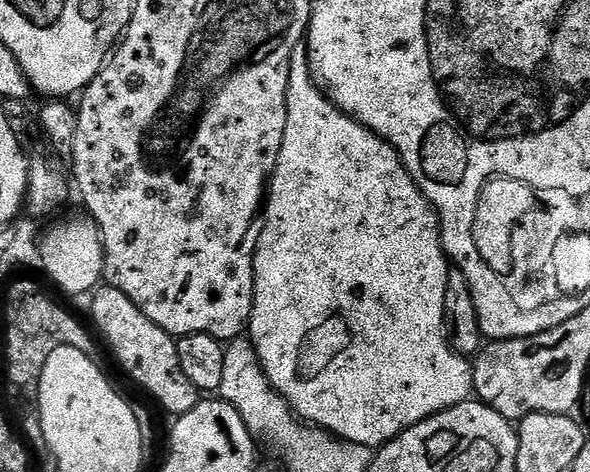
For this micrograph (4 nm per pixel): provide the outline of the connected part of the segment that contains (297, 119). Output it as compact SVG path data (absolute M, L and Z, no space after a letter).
M305 44L297 46L295 52L291 52L287 84L287 128L283 132L277 166L267 187L263 218L266 218L265 226L260 227L257 251L253 254L253 311L249 317L247 337L253 343L267 380L298 419L314 427L324 428L344 442L380 448L433 414L457 406L460 402L470 401L474 393L470 359L452 349L450 335L446 333L444 297L451 263L445 257L441 243L441 219L407 172L397 149L363 124L349 118L331 99L326 98L325 91L313 81L309 67L309 47Z

